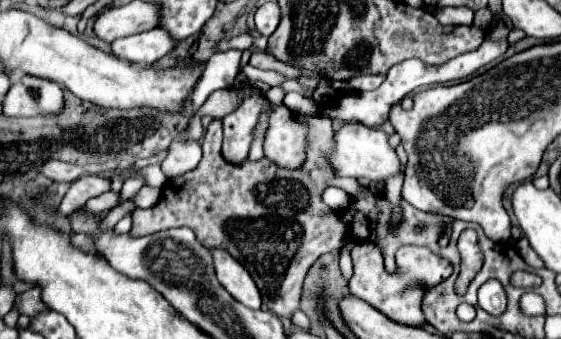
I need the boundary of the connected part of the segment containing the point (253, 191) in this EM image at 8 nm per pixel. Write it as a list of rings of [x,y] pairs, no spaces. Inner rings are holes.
[[[297,115],[297,119],[309,129],[305,149],[307,157],[297,169],[283,169],[267,157],[259,161],[245,159],[239,165],[225,161],[221,157],[223,123],[221,119],[213,119],[203,137],[203,159],[199,165],[181,177],[167,179],[157,205],[133,211],[131,235],[151,235],[189,227],[205,247],[237,249],[231,253],[253,277],[261,291],[263,305],[277,317],[291,319],[291,315],[299,311],[307,269],[319,255],[339,251],[347,241],[347,227],[339,221],[337,213],[321,201],[321,193],[327,187],[325,181],[333,179],[325,161],[333,139],[331,119],[321,115]],[[231,219],[243,223],[243,255],[239,251],[241,225],[235,227]]]

